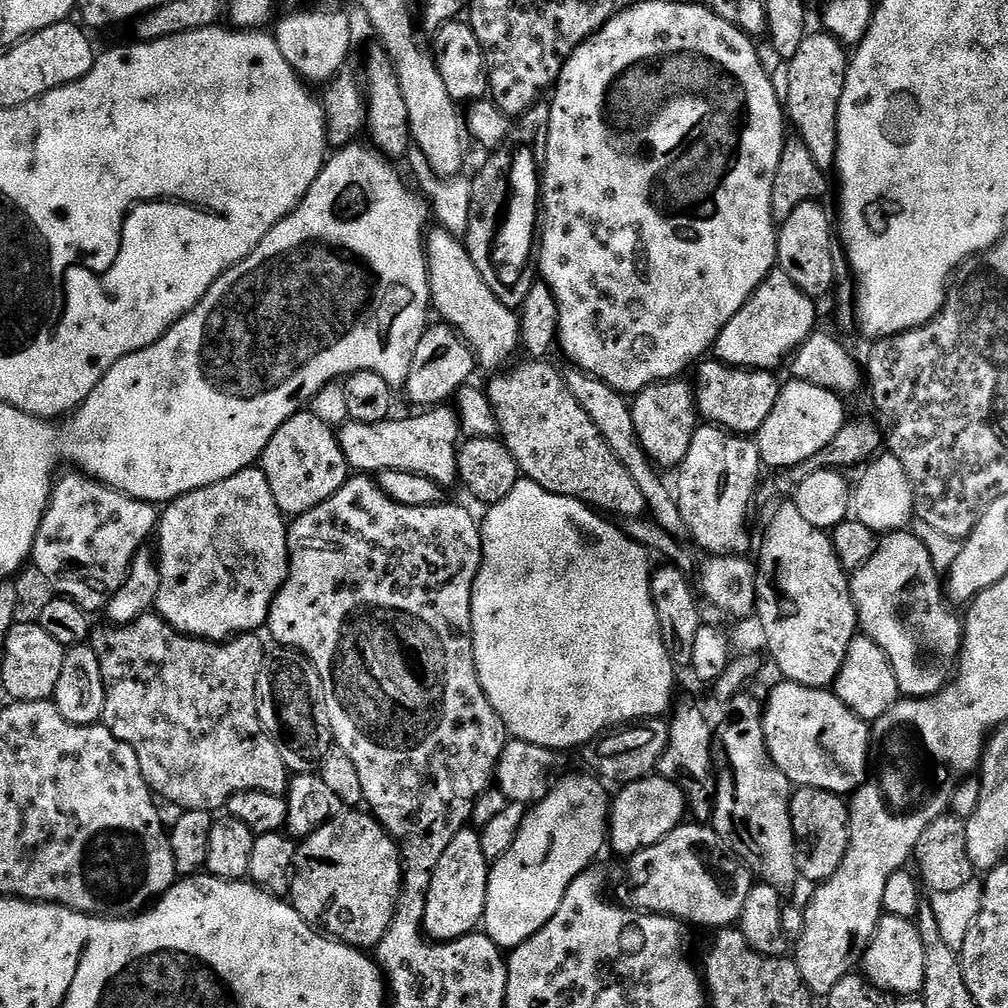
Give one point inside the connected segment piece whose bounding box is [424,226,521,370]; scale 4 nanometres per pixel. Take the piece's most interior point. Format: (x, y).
(460, 296)

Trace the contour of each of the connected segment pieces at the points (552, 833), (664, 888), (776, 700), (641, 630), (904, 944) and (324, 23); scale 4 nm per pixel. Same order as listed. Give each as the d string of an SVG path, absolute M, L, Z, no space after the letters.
M561 775L558 782L553 783L546 798L539 800L525 815L510 850L506 850L504 857L491 865L482 928L487 939L496 943L497 949L516 948L535 932L542 930L542 926L546 926L546 922L550 922L550 918L558 914L558 906L562 906L562 898L566 898L570 882L593 867L595 860L592 859L606 848L610 800L607 795L604 797L605 785L595 775L587 775Z
M683 827L675 828L662 842L650 846L646 850L636 852L627 861L628 880L615 885L614 896L619 903L641 911L656 912L659 916L672 916L689 925L701 924L704 928L719 930L735 925L742 914L742 906L746 906L746 898L754 886L754 877L739 859L720 860L713 868L707 868L704 860L692 849L692 840L684 833Z
M780 682L780 685L769 694L768 704L766 700L762 711L764 714L764 733L766 734L766 742L768 743L770 754L775 760L780 762L782 774L786 774L786 778L790 778L793 785L803 786L805 788L820 788L824 792L833 792L836 796L847 797L849 794L856 793L861 784L865 783L866 777L868 776L866 774L868 772L868 748L870 752L870 728L865 721L852 713L850 709L836 697L835 691L827 688L807 688L801 684Z
M523 478L519 480L514 490L506 494L506 498L491 505L485 512L488 513L485 514L484 520L482 516L480 530L480 541L484 544L484 558L480 561L480 569L472 591L472 645L482 690L486 698L490 698L490 706L494 706L494 710L502 718L509 733L517 740L525 740L543 748L565 750L564 748L578 747L579 749L613 726L624 726L629 722L663 717L674 704L672 691L676 688L677 669L673 665L670 654L666 654L666 646L662 642L662 634L658 626L658 614L654 614L654 602L650 594L654 568L653 565L648 565L649 553L646 549L638 541L631 540L625 534L623 527L615 528L611 524L613 523L611 519L605 518L584 501L547 492L532 480Z
M881 915L872 941L864 951L862 972L872 985L886 994L896 995L896 998L919 997L923 993L926 978L926 950L915 923L906 918Z
M296 12L293 16L288 16L280 25L277 23L274 28L276 45L278 50L282 50L282 58L290 62L292 69L298 73L300 79L309 85L327 85L328 81L338 75L344 69L344 65L349 63L348 51L352 48L352 24L348 21L348 16L344 12Z

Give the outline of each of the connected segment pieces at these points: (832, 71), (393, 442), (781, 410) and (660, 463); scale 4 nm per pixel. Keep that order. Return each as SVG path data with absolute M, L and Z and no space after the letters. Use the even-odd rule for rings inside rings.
M824 30L819 31L805 36L798 54L787 61L788 93L783 93L782 100L786 105L787 123L796 127L795 135L806 142L806 150L810 150L814 162L818 162L822 169L832 170L836 167L838 154L838 106L846 82L850 56L845 45L835 36Z
M433 406L417 413L417 416L408 416L405 420L389 418L373 424L348 420L341 424L338 435L349 469L356 474L406 470L410 474L430 478L444 490L448 490L452 483L455 485L460 475L462 443L459 415L448 406Z
M789 379L787 383L781 387L778 402L774 402L774 410L770 410L770 418L762 422L760 431L754 436L760 451L760 463L765 469L791 470L814 458L818 450L826 450L826 446L838 438L838 430L842 430L846 422L844 404L840 401L843 399L837 393L805 380Z
M687 379L661 380L658 384L646 386L635 393L631 401L634 430L638 430L638 442L642 450L657 469L679 469L690 451L690 442L698 427L696 390ZM697 420L697 421L696 421Z

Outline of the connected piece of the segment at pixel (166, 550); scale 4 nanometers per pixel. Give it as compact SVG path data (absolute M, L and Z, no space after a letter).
M259 466L243 468L238 474L226 478L222 482L214 482L210 486L179 496L177 500L171 501L158 516L160 581L158 582L158 598L154 605L155 611L174 630L178 630L183 636L195 636L198 640L223 642L232 639L234 636L259 633L267 625L270 606L274 602L278 590L284 585L288 577L288 562L290 559L288 555L288 529L289 525L286 523L284 513L280 511L278 502L274 502L274 494L270 494L270 482L266 482L266 474Z

